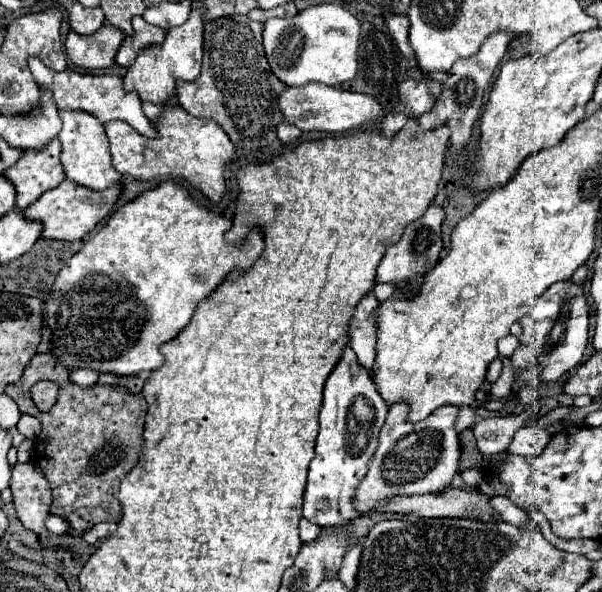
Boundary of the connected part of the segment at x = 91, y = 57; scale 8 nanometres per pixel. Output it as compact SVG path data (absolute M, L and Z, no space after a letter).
M105 23L97 29L97 33L91 35L77 35L75 31L69 31L65 47L69 59L83 69L105 69L115 63L115 55L121 47L123 33Z

